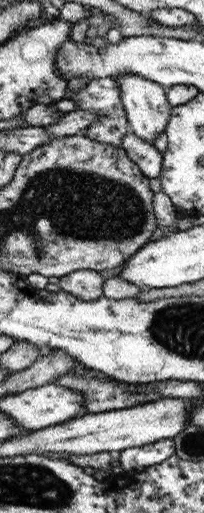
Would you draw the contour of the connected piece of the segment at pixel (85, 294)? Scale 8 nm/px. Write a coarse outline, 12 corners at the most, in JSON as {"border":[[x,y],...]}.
{"border":[[75,270],[57,285],[84,301],[103,297],[97,270]]}

